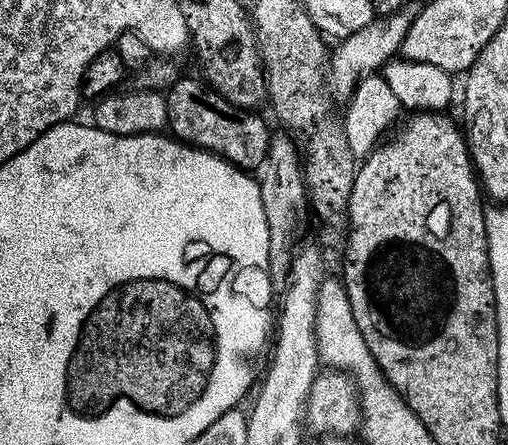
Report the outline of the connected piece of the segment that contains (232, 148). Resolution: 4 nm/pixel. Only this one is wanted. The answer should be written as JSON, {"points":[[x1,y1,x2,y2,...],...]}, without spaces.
{"points":[[179,78,165,91,164,95,166,123,174,139,181,140,183,144,189,144,195,148,203,148,204,151,211,152,213,156,221,156,229,164,234,164,243,170,258,170,265,165,266,158,270,155,272,131,270,132,269,126,266,125,265,118,257,116,259,114,257,111,233,105,202,78,197,78,197,80]]}

